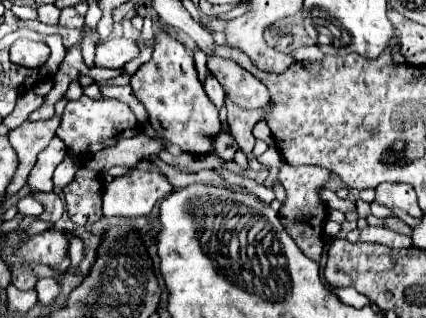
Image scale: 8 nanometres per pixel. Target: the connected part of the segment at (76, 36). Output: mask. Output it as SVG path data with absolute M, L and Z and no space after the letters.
M56 25L56 27L50 27L50 35L52 35L52 33L58 33L58 35L62 35L66 49L70 49L74 43L78 43L78 41L82 39L82 37L80 37L80 29L66 29L66 27L60 27L60 25Z

